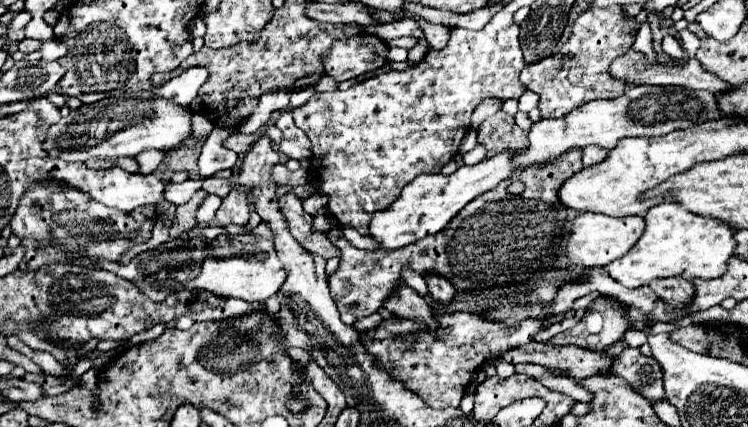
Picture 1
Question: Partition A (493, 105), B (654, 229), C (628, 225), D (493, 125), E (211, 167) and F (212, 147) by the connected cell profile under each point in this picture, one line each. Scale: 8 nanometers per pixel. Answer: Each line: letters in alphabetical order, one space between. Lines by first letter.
A
B
C
D
E F

